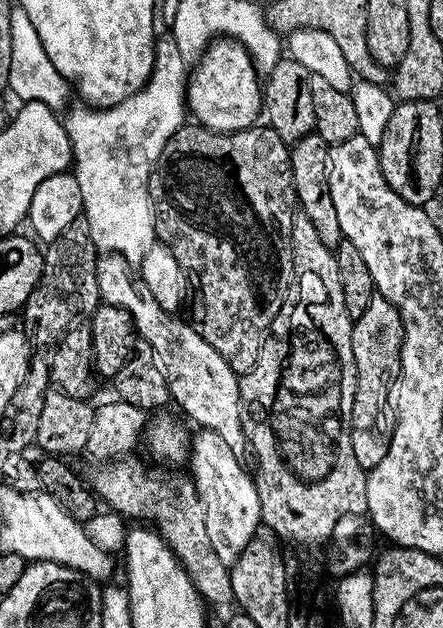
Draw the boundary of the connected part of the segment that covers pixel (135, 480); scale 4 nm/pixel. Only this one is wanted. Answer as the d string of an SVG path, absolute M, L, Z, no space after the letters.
M118 459L104 463L103 473L93 480L98 499L110 511L117 512L124 518L133 518L135 522L150 522L163 537L163 541L175 551L179 565L187 571L204 601L208 605L230 605L233 600L231 569L228 564L221 562L221 558L217 558L209 542L209 530L205 530L207 513L203 510L203 502L199 499L194 479L187 474L175 476L170 488L169 485L162 484L141 461Z

